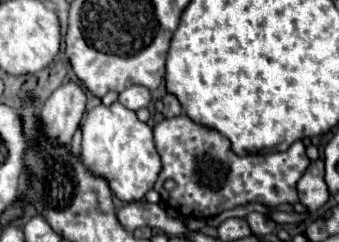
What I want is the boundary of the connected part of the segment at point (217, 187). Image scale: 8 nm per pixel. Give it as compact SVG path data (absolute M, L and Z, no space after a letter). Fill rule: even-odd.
M184 114L174 116L174 118L164 118L158 124L154 124L154 144L162 158L162 172L158 176L158 182L154 184L154 190L164 198L166 206L174 210L178 208L182 216L194 216L194 218L212 218L212 216L222 214L224 210L232 210L236 206L244 206L250 202L260 202L268 208L276 208L282 204L296 204L298 202L296 184L310 164L306 156L306 146L302 144L302 140L296 140L284 152L260 152L260 154L238 156L232 152L232 144L226 136L222 136L214 128L196 124ZM166 180L176 182L176 186L168 192L164 190Z

